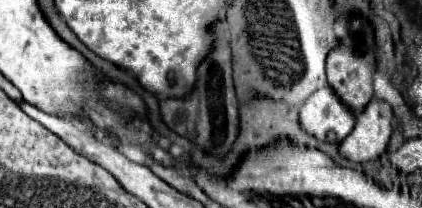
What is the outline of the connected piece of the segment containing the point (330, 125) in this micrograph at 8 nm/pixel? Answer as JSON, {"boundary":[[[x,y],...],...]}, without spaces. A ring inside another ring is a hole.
{"boundary":[[[327,86],[305,100],[299,110],[299,124],[321,142],[333,142],[335,134],[335,142],[339,144],[353,130],[355,114]]]}

